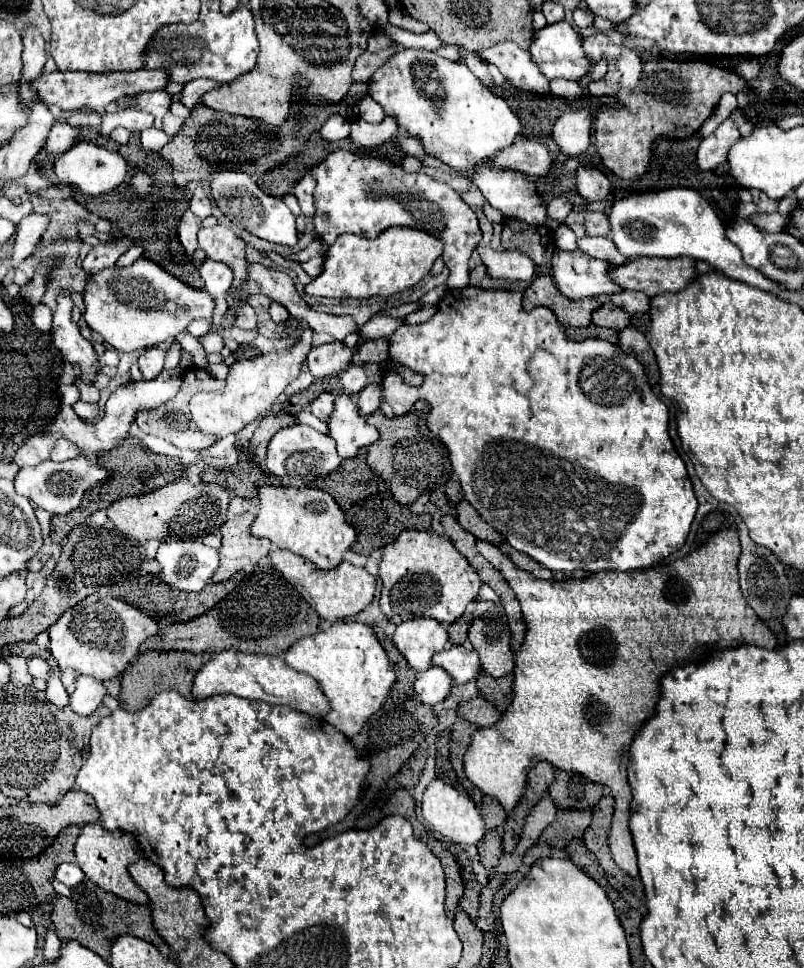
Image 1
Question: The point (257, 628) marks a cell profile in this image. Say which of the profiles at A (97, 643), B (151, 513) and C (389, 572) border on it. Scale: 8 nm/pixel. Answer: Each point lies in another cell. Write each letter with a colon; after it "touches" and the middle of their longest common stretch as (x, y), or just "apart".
A: touches (146, 639)
B: apart
C: apart

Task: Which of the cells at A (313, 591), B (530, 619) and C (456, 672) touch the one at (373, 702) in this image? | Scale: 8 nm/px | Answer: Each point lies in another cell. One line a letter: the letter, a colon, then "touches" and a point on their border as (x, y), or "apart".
A: touches (341, 619)
B: apart
C: apart

